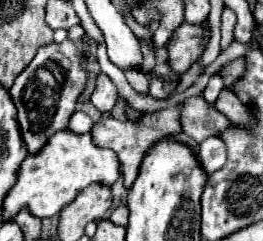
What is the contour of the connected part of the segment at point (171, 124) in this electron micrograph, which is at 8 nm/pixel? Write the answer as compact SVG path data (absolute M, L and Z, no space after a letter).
M173 106L173 108L157 110L157 112L153 112L153 114L143 114L143 118L141 118L137 124L133 124L133 122L129 122L129 120L121 122L121 120L115 120L115 118L101 118L101 120L93 122L93 128L91 128L93 142L95 142L95 146L109 148L109 150L113 150L113 152L117 154L119 164L121 164L121 172L123 172L123 178L125 178L125 182L123 182L123 184L125 184L125 190L129 190L131 184L135 182L145 152L147 152L155 142L163 140L165 136L171 136L171 134L179 134L179 132L181 132L179 114L181 114L181 108L179 108L179 106Z

